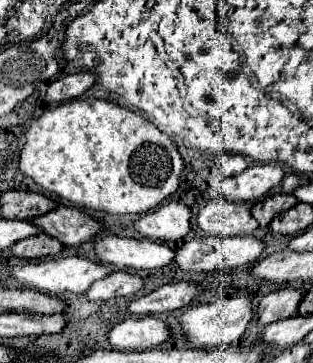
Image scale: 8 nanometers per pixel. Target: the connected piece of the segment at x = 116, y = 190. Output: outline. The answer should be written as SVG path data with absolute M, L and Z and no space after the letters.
M74 99L44 111L26 131L26 145L20 151L20 171L32 177L48 193L76 205L100 205L104 213L146 213L170 197L180 183L184 169L174 141L158 131L142 115L104 99Z

